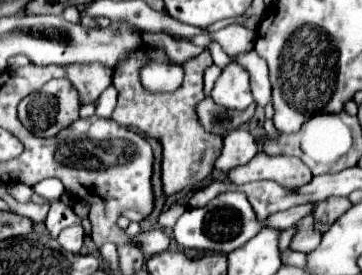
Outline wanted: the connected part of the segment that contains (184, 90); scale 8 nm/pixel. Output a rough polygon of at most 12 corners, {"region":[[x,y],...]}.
{"region":[[144,48],[118,64],[112,118],[162,144],[162,192],[202,182],[222,150],[196,104],[212,56],[184,62],[174,94],[138,82]]}

